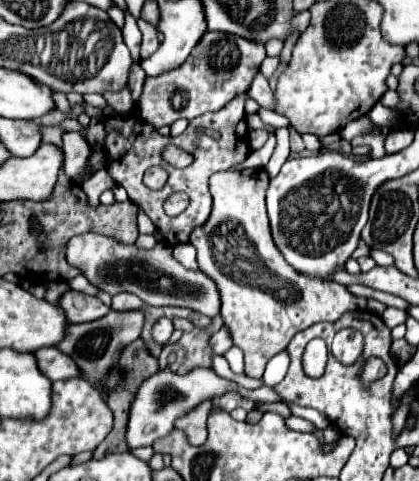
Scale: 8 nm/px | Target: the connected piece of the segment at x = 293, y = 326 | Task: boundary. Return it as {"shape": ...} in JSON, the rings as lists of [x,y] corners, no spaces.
{"shape":[[[263,172],[263,174],[215,174],[215,176],[211,176],[211,180],[209,180],[209,190],[211,190],[211,196],[213,196],[211,216],[207,218],[205,224],[195,226],[193,232],[191,232],[191,236],[189,236],[189,244],[193,244],[195,250],[197,250],[197,264],[199,264],[199,268],[201,268],[203,272],[207,272],[207,276],[211,276],[211,278],[215,280],[215,284],[219,284],[219,290],[221,290],[221,318],[223,318],[223,322],[225,322],[225,324],[229,326],[229,330],[231,330],[233,344],[239,346],[239,348],[245,352],[245,374],[251,376],[251,378],[261,378],[263,372],[265,372],[267,362],[269,362],[275,354],[279,354],[281,350],[285,350],[287,344],[289,344],[289,340],[291,340],[297,332],[309,328],[311,324],[317,324],[317,322],[335,322],[335,320],[339,320],[339,318],[343,316],[343,312],[357,310],[357,308],[359,308],[359,310],[365,310],[365,308],[367,308],[367,298],[355,298],[345,286],[341,286],[341,284],[337,284],[337,282],[327,284],[327,282],[323,282],[323,280],[309,280],[307,276],[297,274],[297,272],[283,260],[283,256],[279,256],[279,250],[275,248],[275,244],[273,244],[273,240],[271,240],[271,230],[269,230],[269,220],[267,220],[267,210],[265,210],[265,192],[267,192],[267,186],[269,186],[269,176],[267,176],[267,172]]]}

